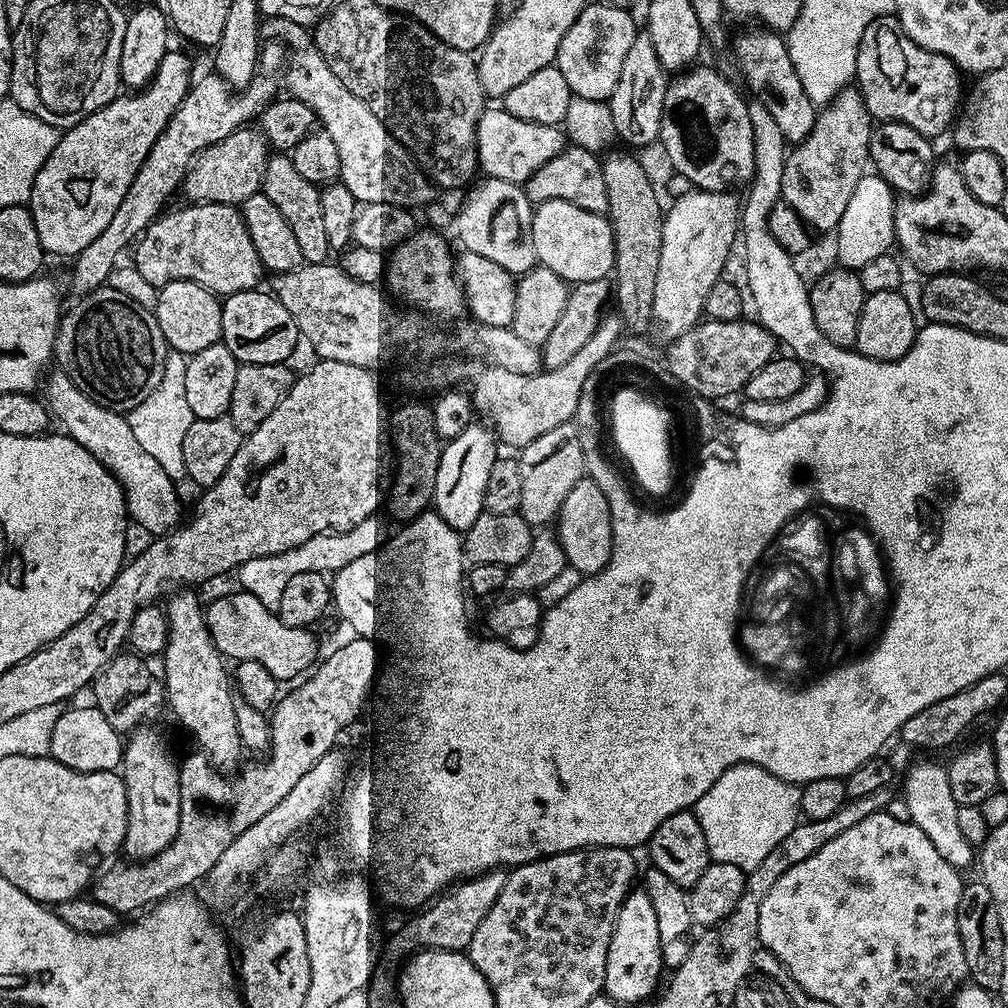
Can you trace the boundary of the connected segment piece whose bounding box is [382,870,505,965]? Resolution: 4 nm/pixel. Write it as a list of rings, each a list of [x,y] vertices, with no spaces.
[[[500,870],[484,872],[481,876],[465,878],[441,892],[427,907],[417,911],[415,913],[417,916],[413,920],[406,921],[401,926],[400,932],[394,933],[389,938],[385,948],[383,945],[383,963],[385,960],[388,964],[399,965],[405,958],[421,950],[434,948],[443,952],[464,952],[470,938],[474,938],[474,930],[478,930],[478,926],[482,923],[482,918],[490,914],[490,906],[498,902],[498,894],[502,894],[504,877],[505,873]]]

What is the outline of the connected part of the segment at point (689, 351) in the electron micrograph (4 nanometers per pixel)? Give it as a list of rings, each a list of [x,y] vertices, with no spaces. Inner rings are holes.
[[[752,318],[734,322],[701,319],[699,324],[686,330],[686,334],[671,341],[667,347],[666,367],[672,373],[673,381],[687,388],[692,395],[713,402],[720,402],[723,396],[732,396],[735,392],[743,393],[746,382],[750,382],[750,378],[754,378],[766,362],[776,359],[778,355],[776,337]]]

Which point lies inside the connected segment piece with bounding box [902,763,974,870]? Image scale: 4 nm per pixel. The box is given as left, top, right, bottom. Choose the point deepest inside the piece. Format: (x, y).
(927, 795)

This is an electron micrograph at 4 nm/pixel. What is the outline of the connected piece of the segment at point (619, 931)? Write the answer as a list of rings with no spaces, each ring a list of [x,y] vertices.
[[[643,890],[629,891],[614,922],[614,934],[606,954],[603,991],[625,1006],[632,1006],[655,990],[660,980],[660,967],[664,963],[666,957],[660,943],[658,922],[654,919],[654,906],[650,906],[650,898]]]

